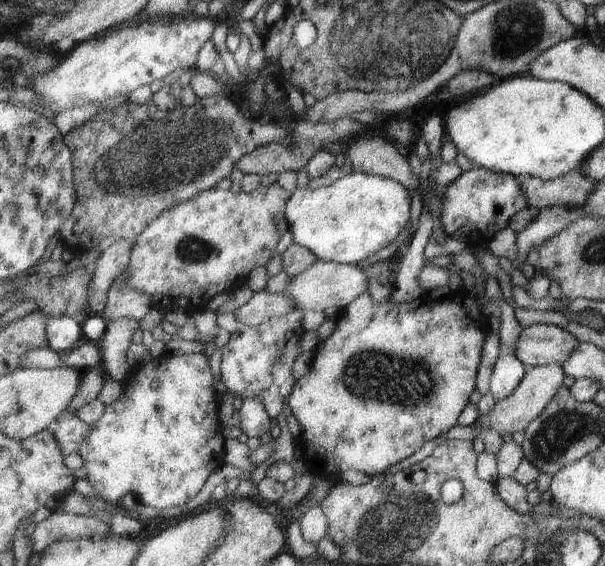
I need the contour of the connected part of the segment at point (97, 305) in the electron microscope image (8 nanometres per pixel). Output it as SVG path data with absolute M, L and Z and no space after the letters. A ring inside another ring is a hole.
M123 239L111 245L96 261L95 272L89 297L90 312L105 315L110 290L117 284L118 279L128 271L133 242Z

